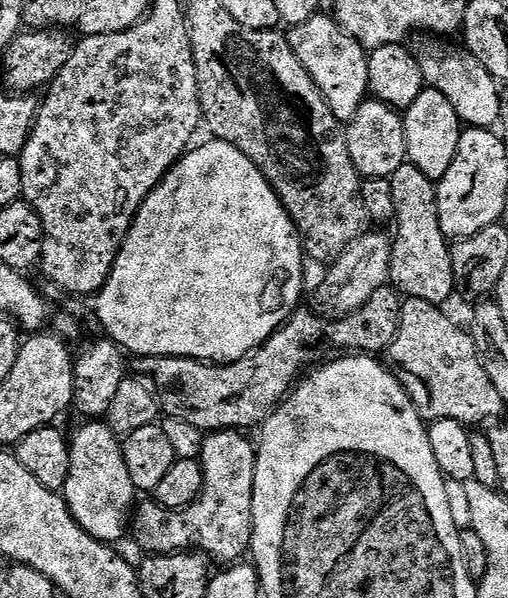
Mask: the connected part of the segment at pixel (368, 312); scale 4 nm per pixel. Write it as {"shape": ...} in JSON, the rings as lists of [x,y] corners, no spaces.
{"shape":[[[384,287],[374,291],[372,297],[359,309],[336,316],[334,318],[336,321],[330,321],[329,318],[322,317],[321,314],[314,313],[306,307],[296,309],[291,318],[265,344],[257,346],[240,361],[208,363],[194,361],[188,357],[135,357],[134,372],[154,381],[164,414],[180,417],[185,424],[192,425],[195,429],[203,429],[202,431],[221,429],[251,431],[247,429],[253,428],[254,425],[262,426],[267,417],[292,392],[293,386],[304,372],[303,365],[318,367],[332,355],[379,355],[386,351],[399,330],[399,313],[402,309],[403,301],[400,294],[394,288]]]}

